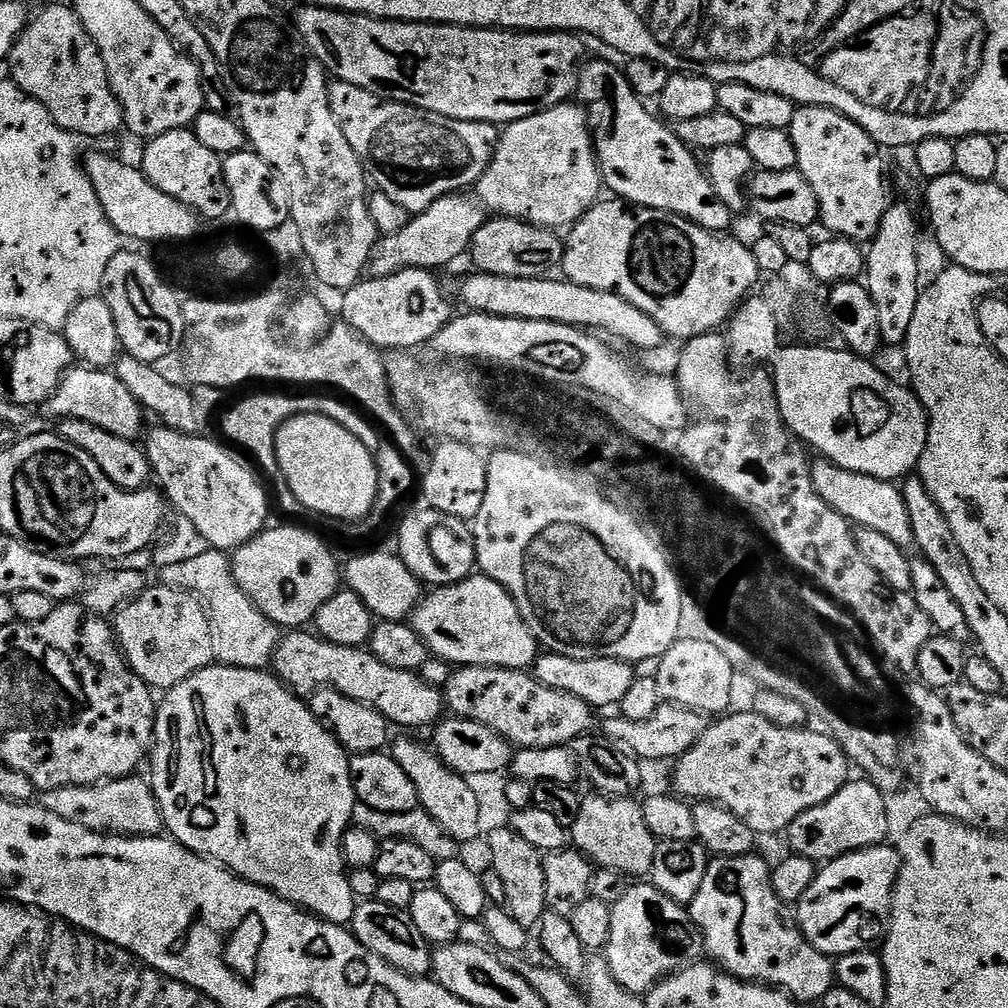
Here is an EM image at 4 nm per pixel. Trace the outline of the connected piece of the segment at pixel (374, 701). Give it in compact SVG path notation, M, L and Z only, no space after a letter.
M289 631L276 647L275 675L293 692L308 694L317 686L336 688L363 704L377 708L387 718L389 725L401 724L404 728L424 728L427 724L432 726L445 715L446 701L443 691L433 684L427 684L423 676L386 666L386 662L378 659L367 647L338 646L319 634L309 632Z

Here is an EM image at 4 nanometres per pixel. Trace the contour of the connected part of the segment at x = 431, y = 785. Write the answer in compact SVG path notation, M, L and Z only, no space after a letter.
M400 740L391 745L390 754L410 774L410 782L414 782L414 790L418 790L420 807L431 813L448 834L458 842L472 840L480 832L480 800L471 788L469 781L457 776L452 768L444 764L435 747L427 743L419 744L416 740Z

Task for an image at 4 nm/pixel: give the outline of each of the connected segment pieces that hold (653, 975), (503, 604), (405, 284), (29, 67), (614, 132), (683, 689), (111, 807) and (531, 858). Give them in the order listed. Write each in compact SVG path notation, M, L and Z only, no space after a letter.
M633 883L626 890L626 895L612 905L606 959L616 981L623 988L646 994L665 976L699 961L703 952L704 937L692 923L691 911L658 890L655 884Z
M473 574L456 584L436 586L417 604L416 633L424 639L429 653L454 666L518 668L528 670L536 663L538 641L522 618L511 594L497 580Z
M407 268L389 276L361 279L343 293L343 323L381 350L416 350L427 340L428 343L435 341L454 315L436 276L435 271L426 268Z
M67 3L64 4L52 4L49 8L42 9L37 16L35 13L29 19L27 28L12 48L10 79L27 96L31 96L41 106L47 108L49 114L54 118L54 122L65 128L67 132L71 132L80 138L85 138L84 136L108 136L111 132L116 132L119 128L125 127L124 108L110 86L106 66L102 62L102 54L98 50L98 46L90 38L86 26L82 26L75 8Z
M596 60L592 69L587 69L586 84L596 88L592 92L592 100L596 103L596 114L593 113L594 143L596 146L596 162L600 169L600 179L603 187L608 188L613 197L629 204L639 204L641 208L653 208L663 212L673 212L698 226L711 232L727 233L734 220L734 214L714 194L714 186L708 180L708 173L695 160L693 149L687 148L677 137L675 131L655 111L651 112L649 105L641 100L640 95L630 86L625 69L615 68L604 60Z
M677 640L676 644L670 646L670 650L666 650L666 654L660 657L655 668L654 675L661 701L681 704L701 714L724 714L731 709L731 682L734 671L729 659L708 640Z
M140 774L106 780L97 785L49 788L43 793L43 807L66 818L68 822L90 828L93 832L127 834L130 836L158 836L165 831L164 816L151 783Z
M511 826L496 828L488 836L488 852L492 855L490 868L498 872L504 887L503 903L508 912L523 928L532 930L539 925L542 914L548 908L546 902L546 874L542 853L526 838L522 838Z

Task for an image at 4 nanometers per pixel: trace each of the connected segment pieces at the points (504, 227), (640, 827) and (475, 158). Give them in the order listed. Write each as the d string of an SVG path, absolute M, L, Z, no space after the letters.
M488 218L474 234L470 257L472 268L477 272L498 274L499 276L531 276L544 274L564 259L564 240L553 229L540 228L526 220Z
M591 795L581 799L578 818L570 829L571 843L597 865L617 868L632 878L647 877L652 870L658 841L646 826L640 804L628 796Z
M333 83L328 89L328 97L346 134L346 142L354 146L354 154L358 154L364 164L371 183L410 214L425 212L431 204L438 202L438 198L471 189L486 166L490 166L496 144L500 141L501 129L497 125L446 118L409 104L399 104L396 100L384 100L353 84Z

